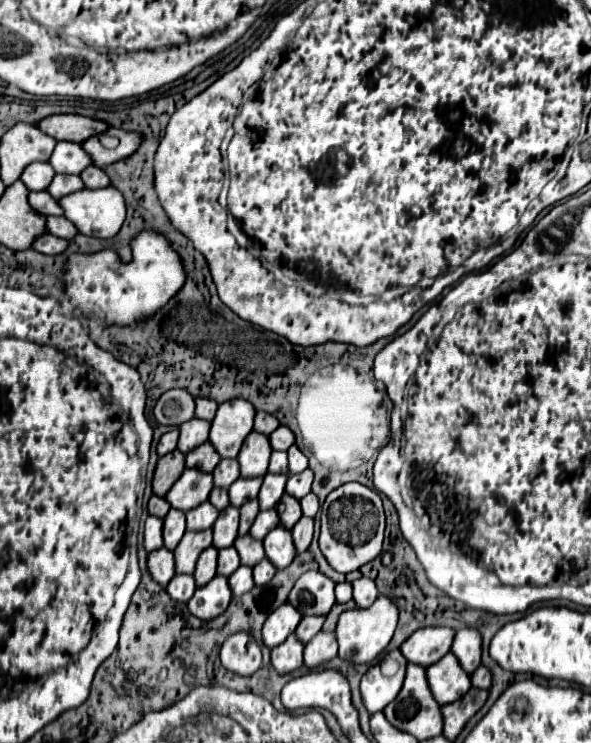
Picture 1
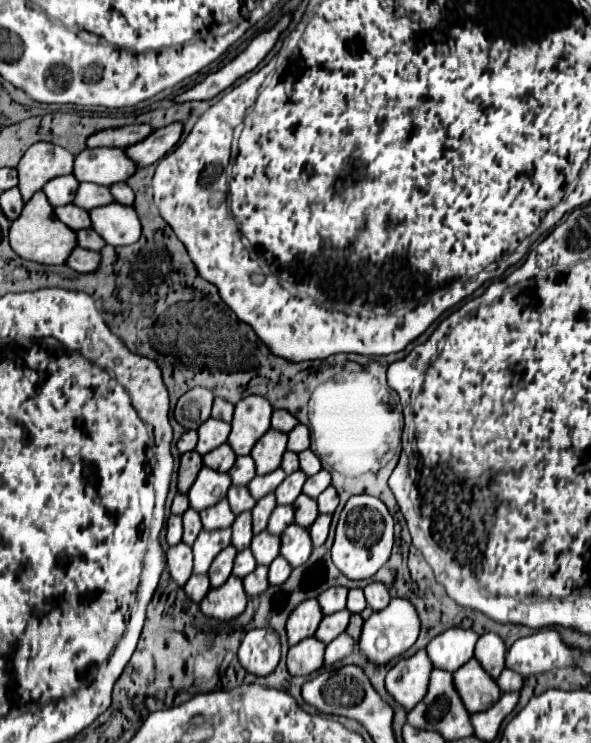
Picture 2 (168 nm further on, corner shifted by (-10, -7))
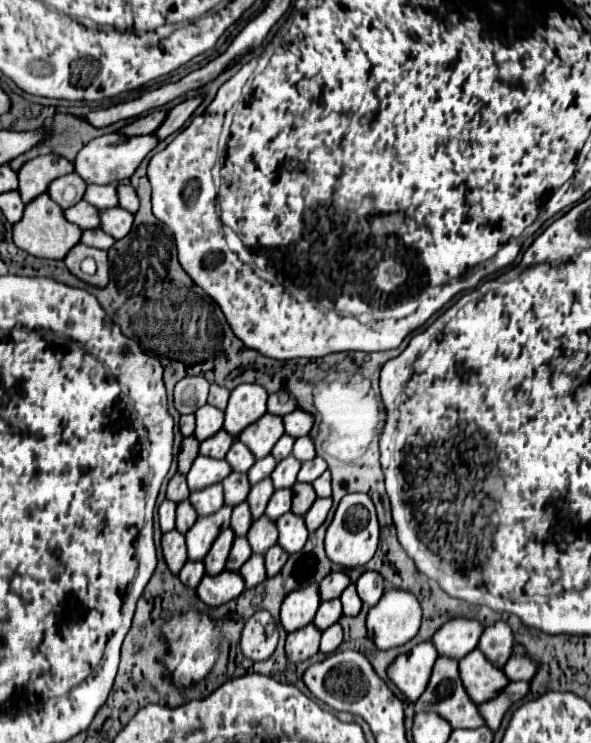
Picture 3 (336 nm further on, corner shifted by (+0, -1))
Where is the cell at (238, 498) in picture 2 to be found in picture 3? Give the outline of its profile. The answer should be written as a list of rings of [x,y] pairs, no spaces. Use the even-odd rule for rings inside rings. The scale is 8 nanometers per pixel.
[[[232,472],[230,476],[226,476],[222,480],[222,484],[224,484],[224,500],[226,500],[228,506],[238,506],[240,502],[246,500],[246,496],[250,492],[248,474]]]

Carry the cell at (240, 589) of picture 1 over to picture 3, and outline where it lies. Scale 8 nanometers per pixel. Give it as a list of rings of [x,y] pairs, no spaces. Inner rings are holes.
[[[252,554],[248,560],[246,560],[246,566],[242,566],[240,570],[244,582],[246,582],[246,588],[254,588],[258,586],[260,582],[266,580],[266,568],[264,568],[264,554]]]

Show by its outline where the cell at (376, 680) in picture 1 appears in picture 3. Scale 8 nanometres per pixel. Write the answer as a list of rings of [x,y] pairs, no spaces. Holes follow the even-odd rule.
[[[430,640],[422,642],[414,646],[410,652],[400,654],[388,668],[388,676],[404,692],[408,700],[416,702],[428,686],[430,670],[436,658],[438,652],[434,650],[434,644]]]

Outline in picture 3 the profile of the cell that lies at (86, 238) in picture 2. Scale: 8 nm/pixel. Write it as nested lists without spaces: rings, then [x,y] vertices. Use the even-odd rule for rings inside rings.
[[[94,228],[94,230],[86,230],[82,234],[82,244],[92,246],[92,248],[100,248],[100,250],[110,250],[110,246],[114,246],[114,238],[110,238],[110,234],[106,234],[102,228]]]

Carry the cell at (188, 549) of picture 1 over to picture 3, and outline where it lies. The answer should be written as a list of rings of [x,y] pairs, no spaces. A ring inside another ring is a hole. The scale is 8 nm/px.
[[[222,506],[218,512],[208,516],[198,516],[196,524],[186,532],[188,544],[188,560],[202,560],[216,536],[230,526],[232,506]]]

